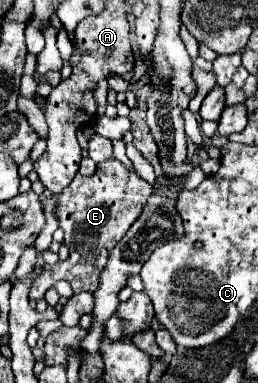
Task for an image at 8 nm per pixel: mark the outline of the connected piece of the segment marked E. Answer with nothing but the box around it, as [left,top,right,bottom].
[30,159,152,301]

